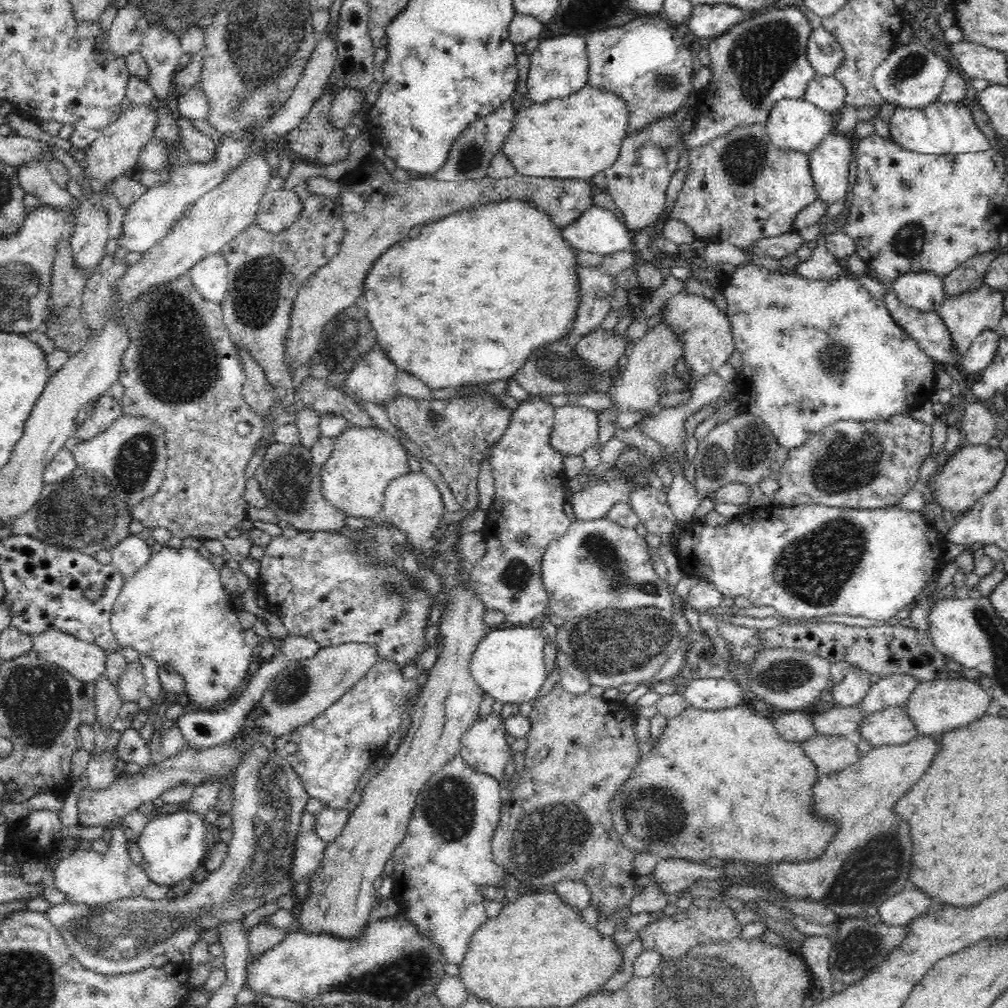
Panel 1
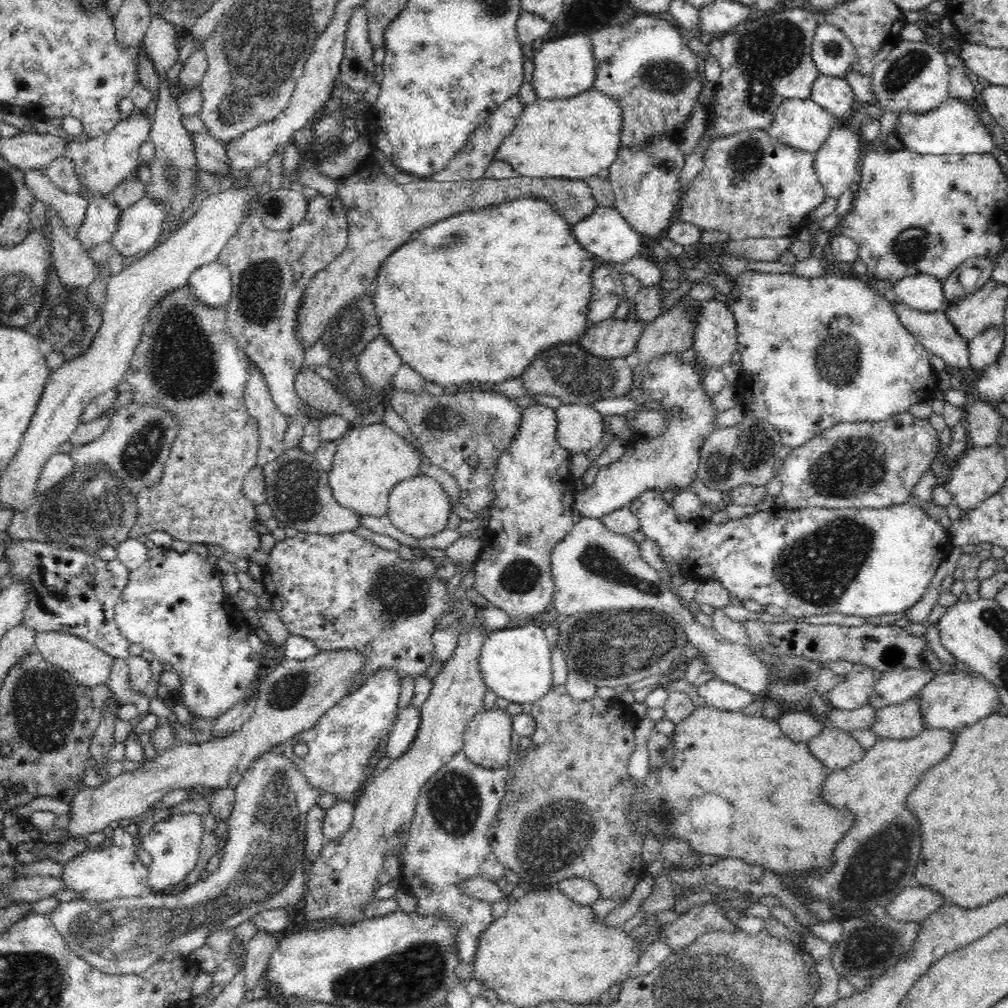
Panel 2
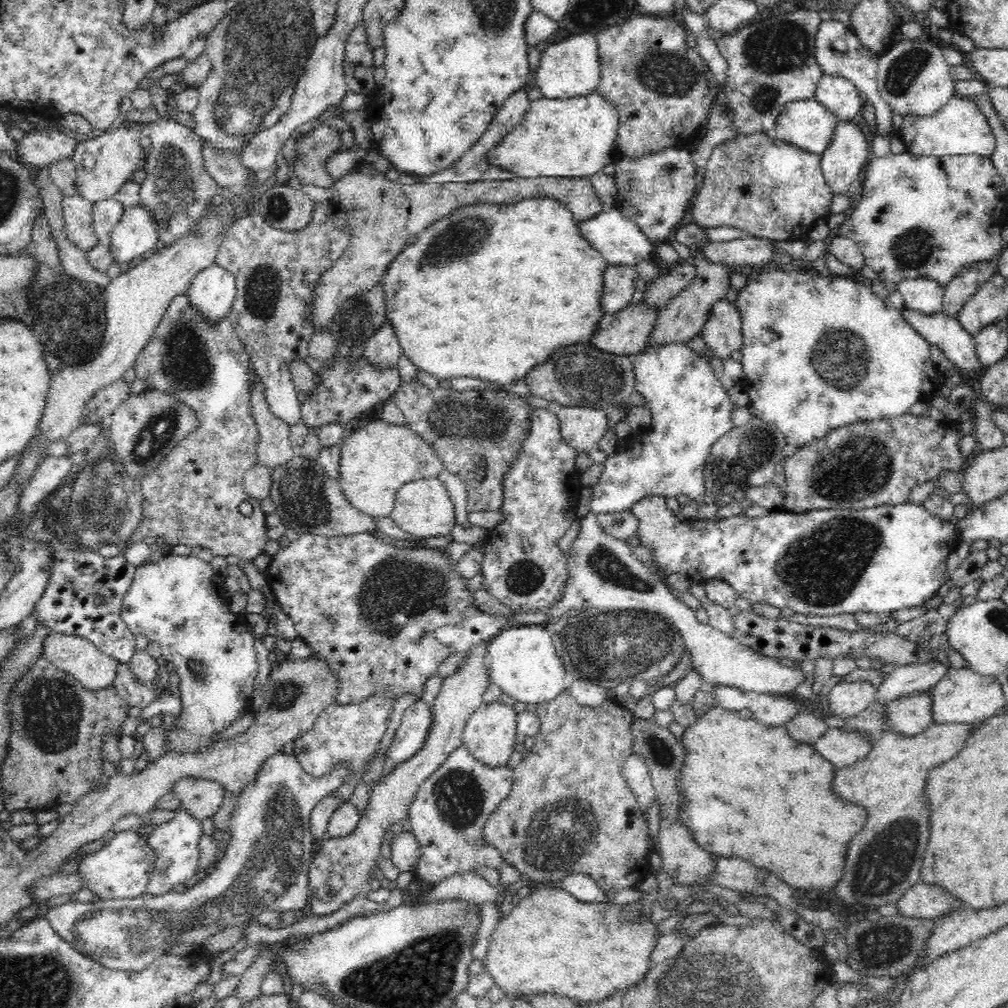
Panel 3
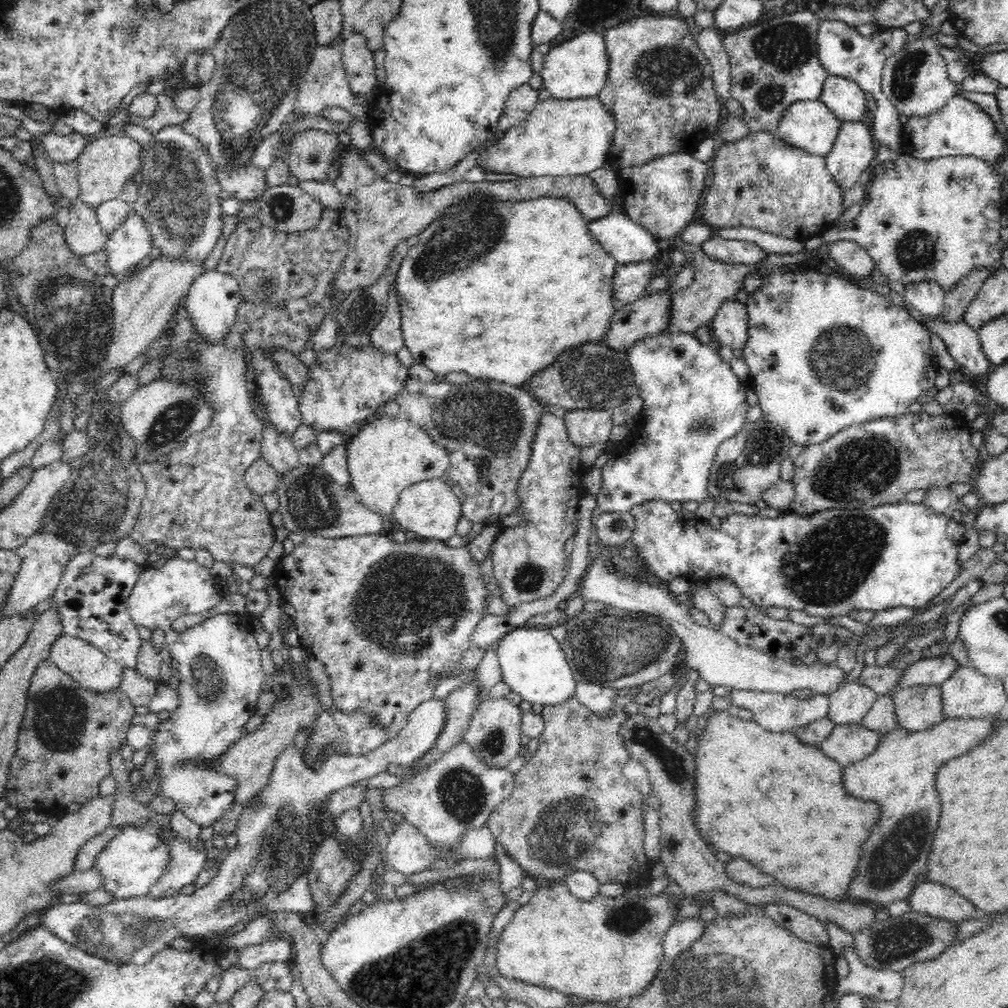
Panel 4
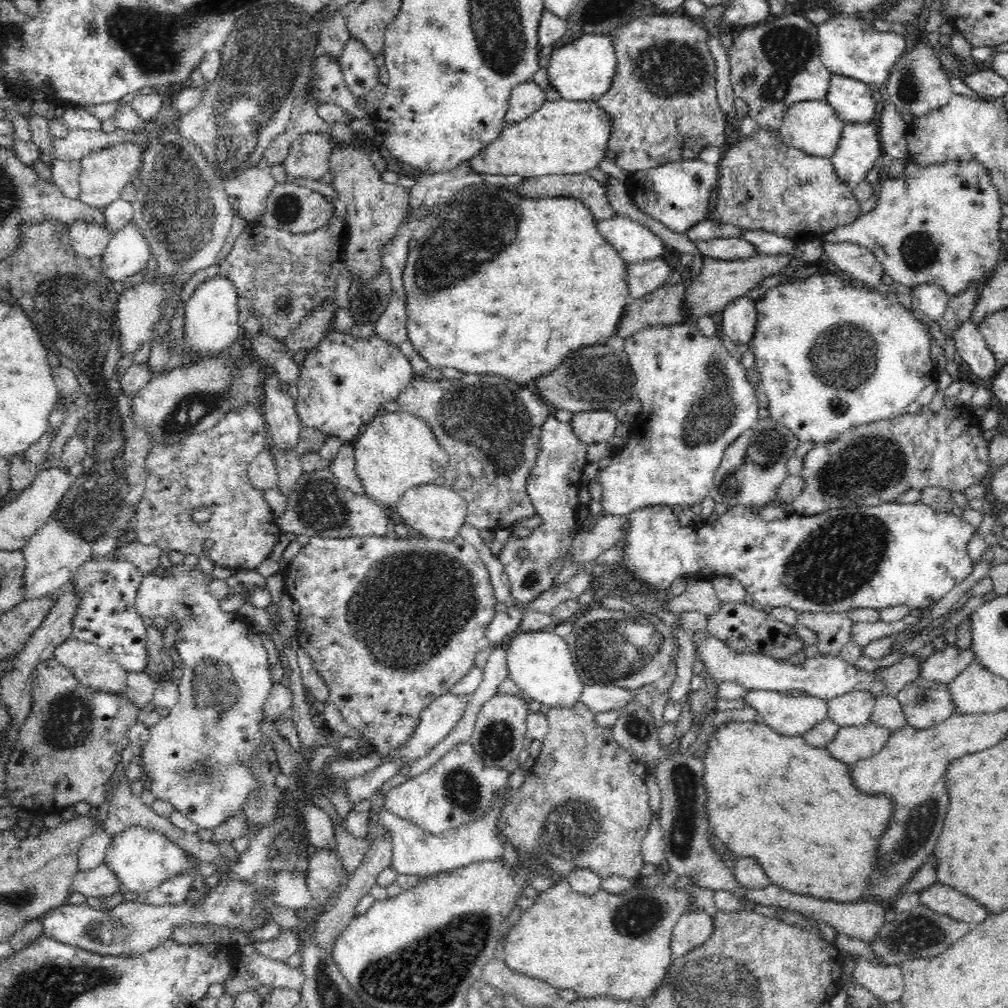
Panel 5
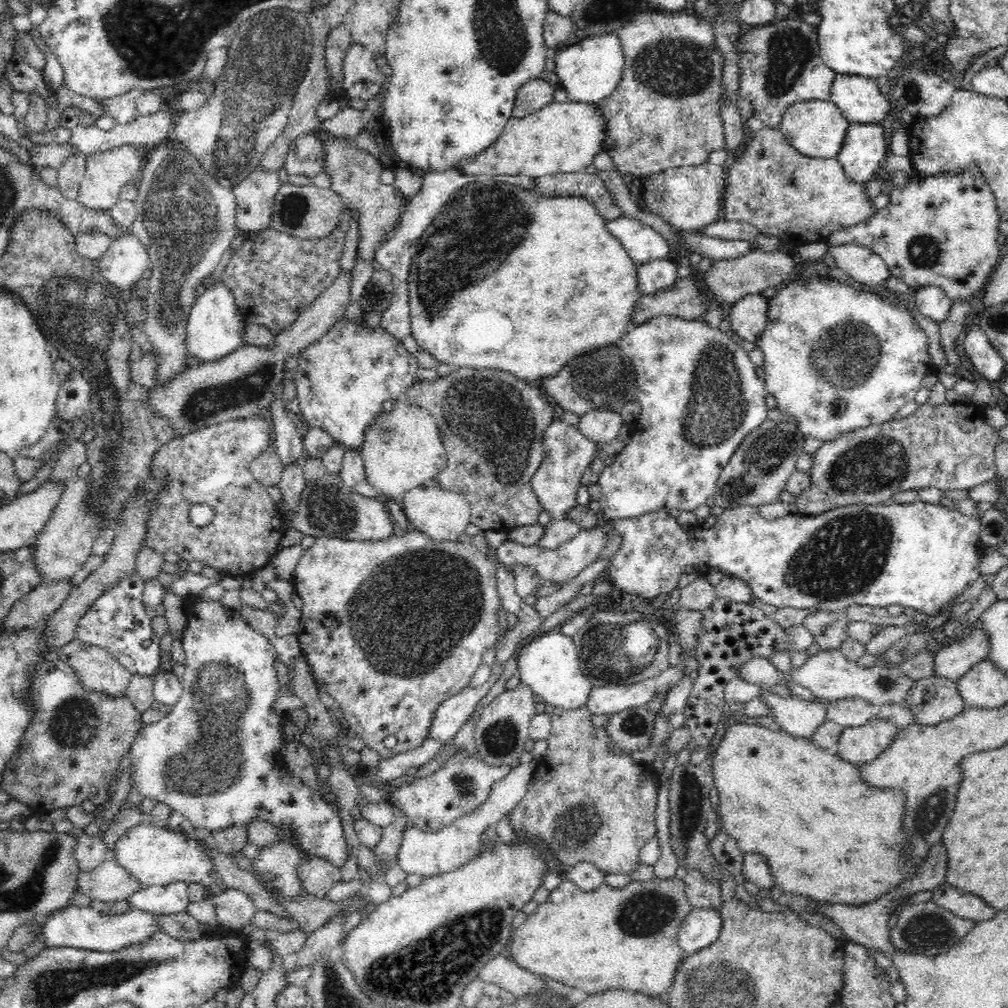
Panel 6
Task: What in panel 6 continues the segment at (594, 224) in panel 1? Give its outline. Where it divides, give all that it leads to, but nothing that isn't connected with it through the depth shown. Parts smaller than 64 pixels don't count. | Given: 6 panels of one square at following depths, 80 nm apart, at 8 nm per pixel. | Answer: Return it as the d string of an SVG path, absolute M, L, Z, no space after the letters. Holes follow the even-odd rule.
M622 216L606 221L605 225L638 265L656 259L666 259L670 252L668 241L662 238L659 232L635 218Z

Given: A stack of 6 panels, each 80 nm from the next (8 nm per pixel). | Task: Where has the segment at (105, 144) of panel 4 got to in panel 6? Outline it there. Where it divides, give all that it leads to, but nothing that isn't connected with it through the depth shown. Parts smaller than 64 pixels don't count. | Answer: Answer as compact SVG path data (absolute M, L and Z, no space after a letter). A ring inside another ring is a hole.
M122 145L112 150L92 153L85 157L85 163L85 175L80 183L78 201L88 208L107 211L119 201L123 186L139 177L144 158L140 157L137 146Z

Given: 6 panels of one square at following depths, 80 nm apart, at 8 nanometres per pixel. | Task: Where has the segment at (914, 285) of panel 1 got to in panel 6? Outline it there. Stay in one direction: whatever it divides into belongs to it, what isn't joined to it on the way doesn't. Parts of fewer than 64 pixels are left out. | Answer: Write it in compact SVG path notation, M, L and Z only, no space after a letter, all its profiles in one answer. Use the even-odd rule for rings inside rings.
M924 286L914 290L917 316L926 324L944 322L950 314L953 301L944 290L936 286Z

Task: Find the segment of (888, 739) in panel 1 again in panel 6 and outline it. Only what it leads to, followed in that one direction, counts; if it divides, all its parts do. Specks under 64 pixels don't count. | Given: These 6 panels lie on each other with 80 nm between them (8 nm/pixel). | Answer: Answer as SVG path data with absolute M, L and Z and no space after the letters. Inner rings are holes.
M936 675L915 680L903 702L911 709L916 723L928 726L947 721L965 709L957 681Z

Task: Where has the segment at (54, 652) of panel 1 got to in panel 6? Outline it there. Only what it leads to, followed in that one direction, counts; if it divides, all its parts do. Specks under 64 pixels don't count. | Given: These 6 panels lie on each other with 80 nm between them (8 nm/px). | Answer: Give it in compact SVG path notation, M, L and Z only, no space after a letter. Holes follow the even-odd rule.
M72 639L56 652L56 656L74 669L74 672L79 676L80 682L87 691L106 693L115 697L124 695L133 675L105 648L86 644L80 639Z

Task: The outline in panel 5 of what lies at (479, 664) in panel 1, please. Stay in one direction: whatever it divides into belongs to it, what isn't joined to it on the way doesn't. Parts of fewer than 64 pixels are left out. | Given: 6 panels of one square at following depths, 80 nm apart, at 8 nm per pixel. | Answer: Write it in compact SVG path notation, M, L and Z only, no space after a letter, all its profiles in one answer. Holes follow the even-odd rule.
M550 629L516 632L501 647L507 654L507 674L514 680L520 692L551 707L568 708L581 700L585 684L580 680L574 666L573 653L560 635L554 634Z

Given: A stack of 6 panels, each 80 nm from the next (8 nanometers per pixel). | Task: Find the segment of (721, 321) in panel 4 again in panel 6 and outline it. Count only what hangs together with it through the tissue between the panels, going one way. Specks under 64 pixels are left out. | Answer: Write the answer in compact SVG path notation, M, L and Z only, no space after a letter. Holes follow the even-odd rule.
M748 294L732 306L726 307L731 331L736 339L755 342L768 324L769 299L762 294Z

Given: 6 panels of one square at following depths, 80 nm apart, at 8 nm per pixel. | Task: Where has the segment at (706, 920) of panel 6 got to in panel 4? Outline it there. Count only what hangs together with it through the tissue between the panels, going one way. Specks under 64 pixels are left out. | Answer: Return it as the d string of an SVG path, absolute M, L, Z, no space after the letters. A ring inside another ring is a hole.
M702 917L684 919L673 924L663 938L663 956L674 958L688 950L693 942L696 942L704 932L704 927L708 924Z

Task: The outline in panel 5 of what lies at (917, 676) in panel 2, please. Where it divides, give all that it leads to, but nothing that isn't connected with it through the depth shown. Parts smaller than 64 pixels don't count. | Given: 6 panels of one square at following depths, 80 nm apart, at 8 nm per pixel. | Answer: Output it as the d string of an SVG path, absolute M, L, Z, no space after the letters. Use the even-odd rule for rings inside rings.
M956 644L948 645L923 660L919 668L919 678L951 683L974 660L975 654L970 648L962 650Z

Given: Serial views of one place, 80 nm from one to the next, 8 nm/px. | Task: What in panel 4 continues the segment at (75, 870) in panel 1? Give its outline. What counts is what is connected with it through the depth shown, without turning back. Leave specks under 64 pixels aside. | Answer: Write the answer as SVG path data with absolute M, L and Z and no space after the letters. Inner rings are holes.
M126 827L120 830L112 841L98 853L93 868L103 878L103 889L112 894L114 899L148 895L150 887L159 881L169 865L170 849L162 841L161 836L151 830L138 830L135 827Z

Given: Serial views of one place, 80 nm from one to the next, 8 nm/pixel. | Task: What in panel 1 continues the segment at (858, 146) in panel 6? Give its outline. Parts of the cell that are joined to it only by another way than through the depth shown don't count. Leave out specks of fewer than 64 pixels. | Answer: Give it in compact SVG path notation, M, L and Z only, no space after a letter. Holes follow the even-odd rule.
M841 132L830 133L809 152L809 163L817 200L834 204L845 198L853 182L850 172L852 139Z

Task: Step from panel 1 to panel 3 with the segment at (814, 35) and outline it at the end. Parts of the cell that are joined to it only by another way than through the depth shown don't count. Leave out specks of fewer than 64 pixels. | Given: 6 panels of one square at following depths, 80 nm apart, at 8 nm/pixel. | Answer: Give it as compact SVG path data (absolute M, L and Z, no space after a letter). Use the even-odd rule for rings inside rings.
M827 20L819 24L815 36L815 59L823 70L823 74L841 76L851 80L856 89L866 95L867 101L875 108L877 122L876 134L898 135L897 129L892 130L892 116L894 115L888 103L880 97L877 86L877 70L880 56L868 52L859 41L851 27L847 27L842 21Z

